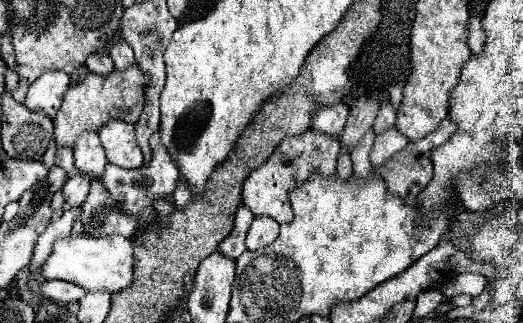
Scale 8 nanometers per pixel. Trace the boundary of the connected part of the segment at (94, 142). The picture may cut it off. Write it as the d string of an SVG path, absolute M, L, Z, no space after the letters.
M86 132L78 138L78 142L74 146L74 160L76 160L76 168L82 174L102 180L108 160L106 160L106 154L102 152L98 132Z

